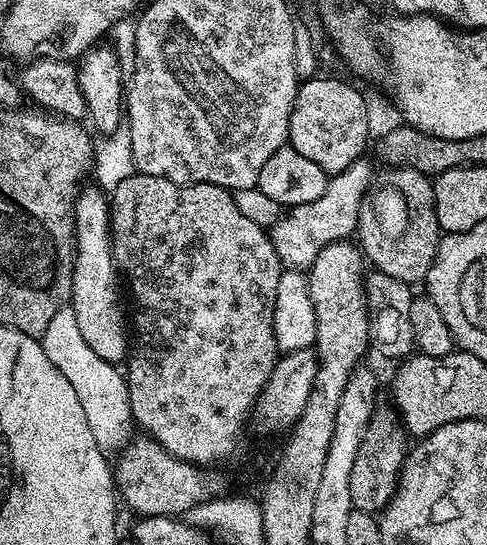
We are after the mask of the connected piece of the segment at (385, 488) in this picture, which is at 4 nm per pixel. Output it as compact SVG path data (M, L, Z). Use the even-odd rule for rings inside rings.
M377 405L372 412L372 418L368 422L368 427L364 429L364 439L358 448L358 456L354 456L354 468L350 472L350 496L352 505L357 510L375 515L383 511L392 495L396 493L396 483L400 481L400 469L404 466L406 457L406 445L404 446L405 433L402 431L398 415L391 405Z

